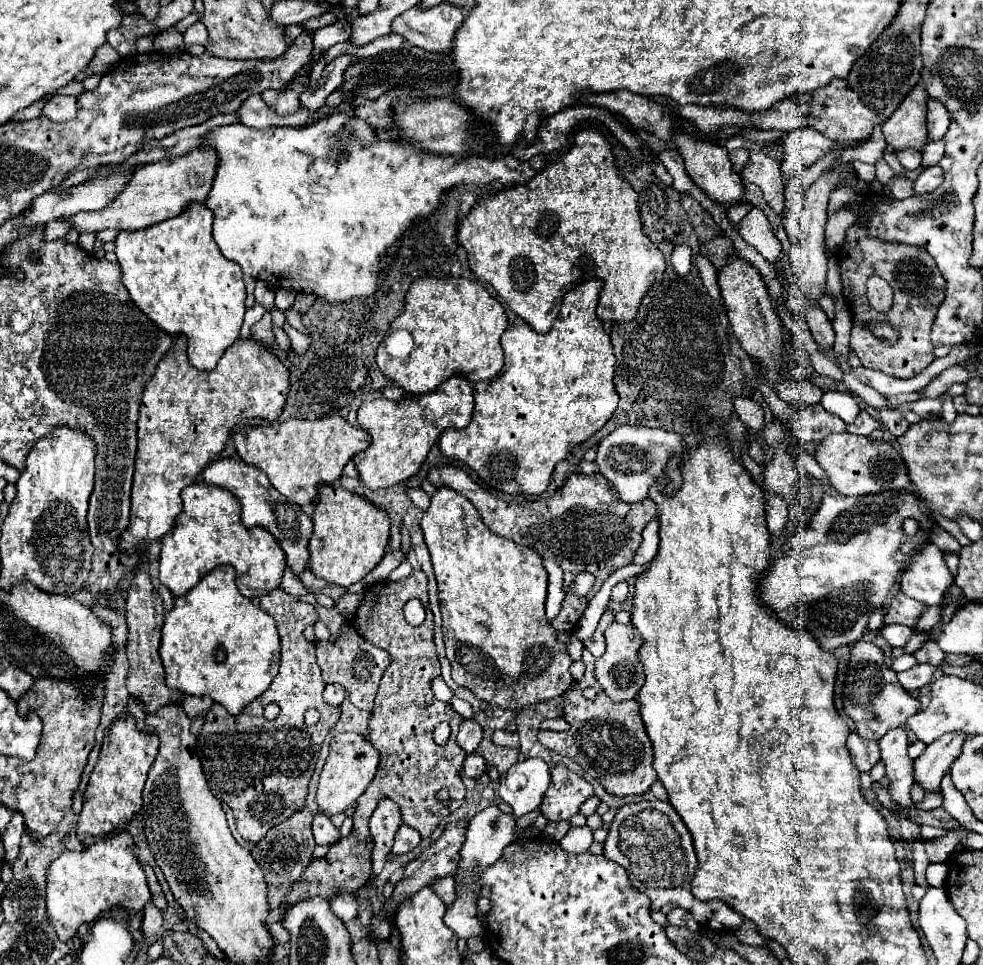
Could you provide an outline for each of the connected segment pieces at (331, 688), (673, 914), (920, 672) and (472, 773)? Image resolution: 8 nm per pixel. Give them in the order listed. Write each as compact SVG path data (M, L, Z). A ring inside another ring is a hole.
M326 685L326 689L324 689L324 701L328 705L340 705L344 701L344 697L346 697L344 687L340 687L340 685Z
M680 907L672 909L672 911L666 915L666 919L668 919L668 925L686 927L686 929L690 929L690 931L698 931L698 929L700 929L700 925L696 923L696 919L694 919L688 911L684 911L684 909L680 909Z
M916 665L914 669L898 673L898 681L906 691L916 691L932 681L934 671L936 671L936 667L932 667L932 665Z
M478 753L466 755L464 767L462 767L462 773L464 773L466 777L476 779L476 777L480 777L484 771L486 771L486 763L484 763L484 757L482 757L482 755L478 755Z

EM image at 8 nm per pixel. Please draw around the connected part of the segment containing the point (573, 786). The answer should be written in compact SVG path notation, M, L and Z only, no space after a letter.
M562 765L552 767L550 775L552 781L544 793L540 813L548 821L570 821L578 813L580 805L592 797L594 789L584 777L572 773Z

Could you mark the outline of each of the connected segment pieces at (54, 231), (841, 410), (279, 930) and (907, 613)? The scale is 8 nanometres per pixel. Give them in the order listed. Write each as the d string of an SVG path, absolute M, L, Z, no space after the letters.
M65 220L51 221L45 229L44 240L53 241L64 238L70 230L70 225Z
M839 390L826 391L820 400L820 404L824 409L828 409L832 415L844 419L844 423L852 423L861 411L852 395Z
M270 923L268 929L270 929L270 933L274 935L276 943L288 943L288 941L290 941L290 935L288 935L288 931L282 927L282 923Z
M898 591L894 595L894 599L890 601L890 607L884 617L884 625L898 623L898 625L906 625L906 627L914 629L924 611L926 611L924 603L920 603L916 599L908 599L902 591Z

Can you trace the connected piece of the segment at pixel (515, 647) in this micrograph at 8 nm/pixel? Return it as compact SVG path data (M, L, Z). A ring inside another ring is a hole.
M440 487L440 491L432 495L432 503L424 511L420 525L438 581L438 599L444 621L442 633L452 665L452 679L460 687L470 689L478 699L502 709L524 709L560 697L572 683L568 671L572 659L566 653L566 645L556 639L558 633L544 613L548 573L542 565L542 557L538 557L534 549L494 535L482 523L474 505L448 487Z

